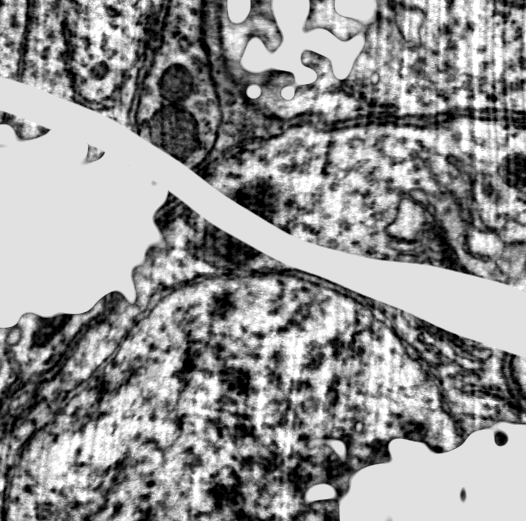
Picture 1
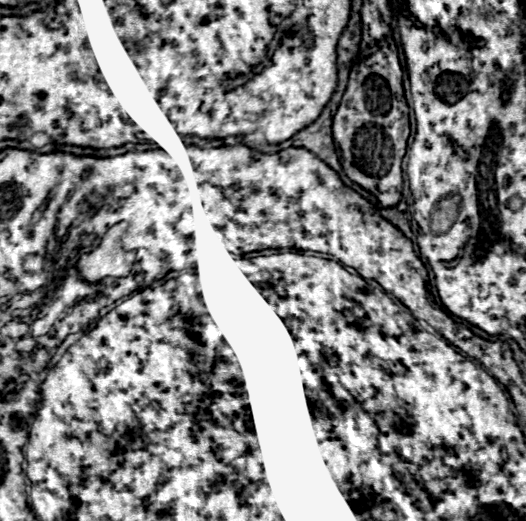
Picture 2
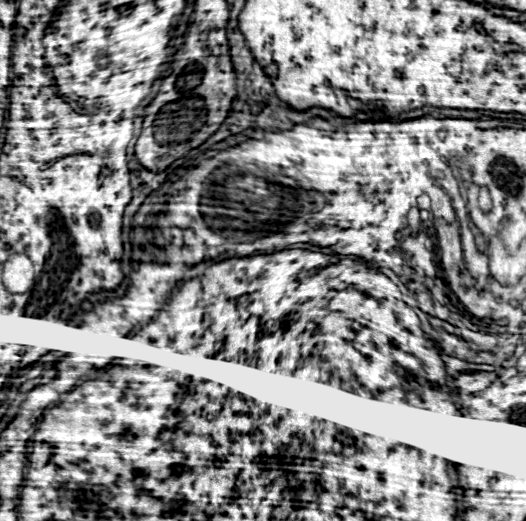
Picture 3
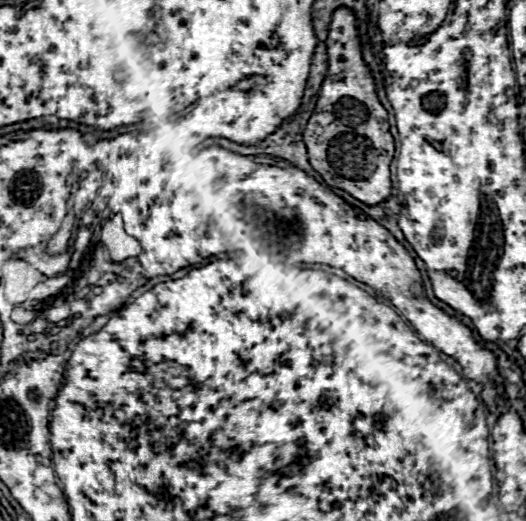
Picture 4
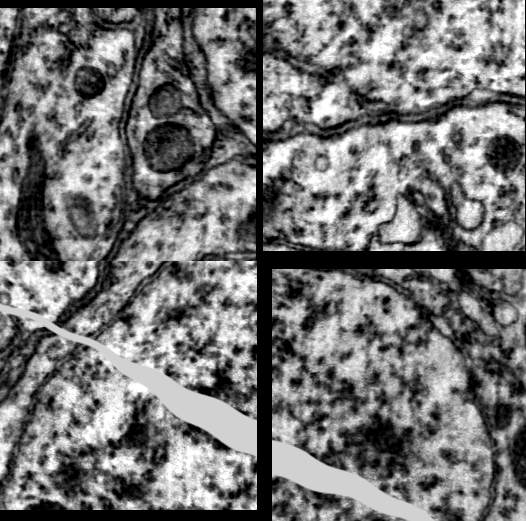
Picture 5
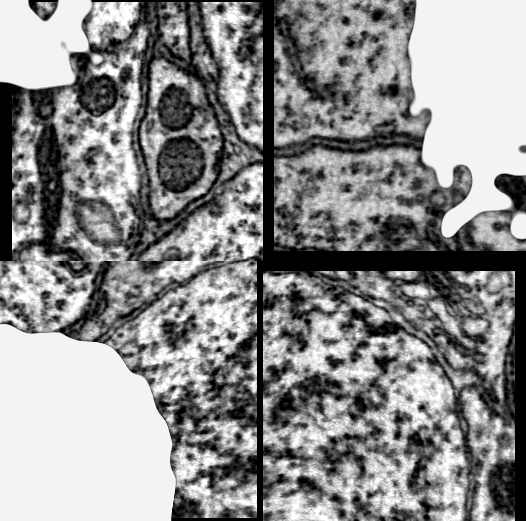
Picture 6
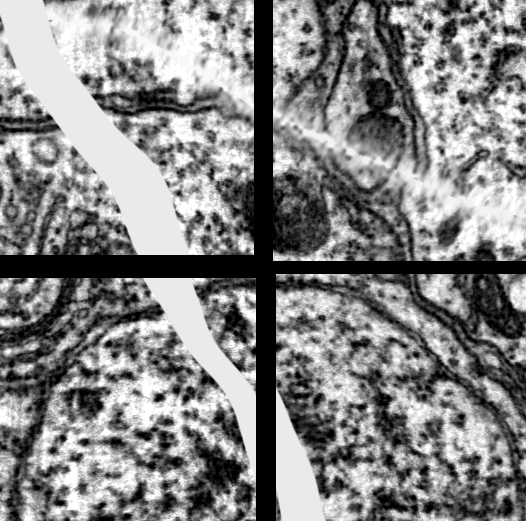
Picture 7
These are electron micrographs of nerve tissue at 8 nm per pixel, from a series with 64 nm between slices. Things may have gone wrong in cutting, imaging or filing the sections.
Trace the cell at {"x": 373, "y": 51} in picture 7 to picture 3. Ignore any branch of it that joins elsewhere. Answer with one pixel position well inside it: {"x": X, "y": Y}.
{"x": 198, "y": 91}

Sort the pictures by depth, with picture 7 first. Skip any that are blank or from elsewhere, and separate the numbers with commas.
7, 3, 1, 4, 5, 2, 6

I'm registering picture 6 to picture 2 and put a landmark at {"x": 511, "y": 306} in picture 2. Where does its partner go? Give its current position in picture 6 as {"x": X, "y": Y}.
{"x": 20, "y": 313}

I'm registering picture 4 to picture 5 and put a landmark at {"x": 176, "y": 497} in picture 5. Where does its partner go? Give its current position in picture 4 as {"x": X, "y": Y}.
{"x": 344, "y": 476}

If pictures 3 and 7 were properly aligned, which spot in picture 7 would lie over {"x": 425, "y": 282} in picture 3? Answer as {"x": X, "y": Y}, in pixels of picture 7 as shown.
{"x": 76, "y": 314}

